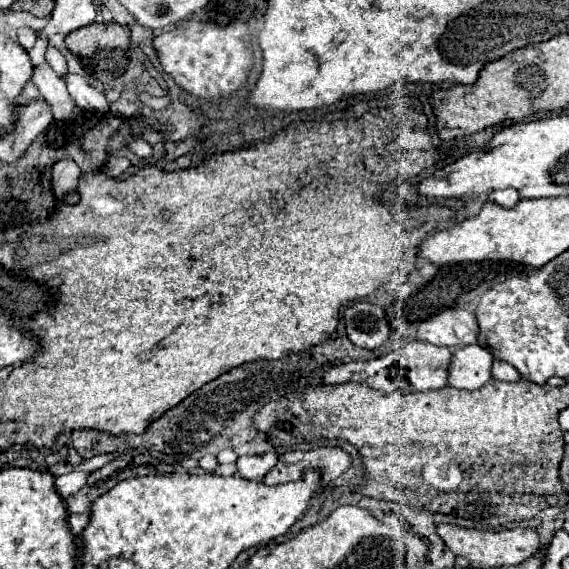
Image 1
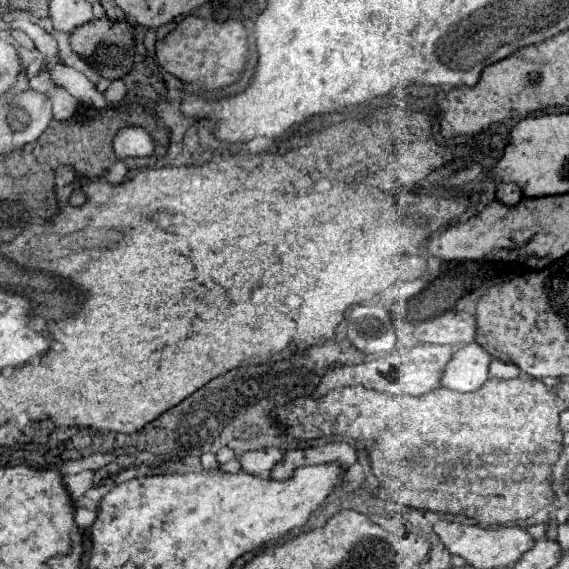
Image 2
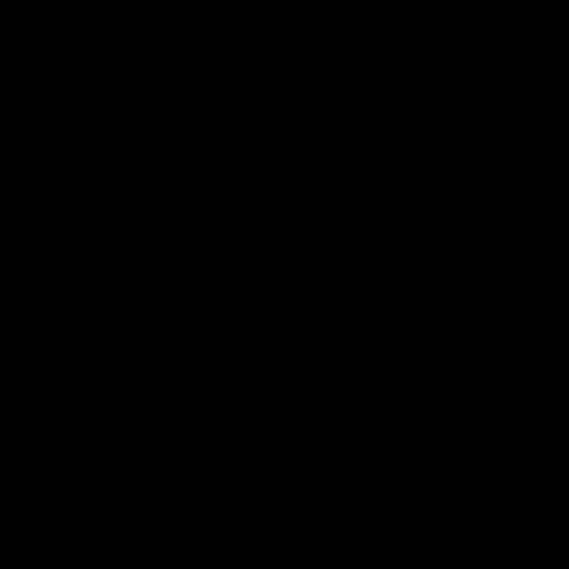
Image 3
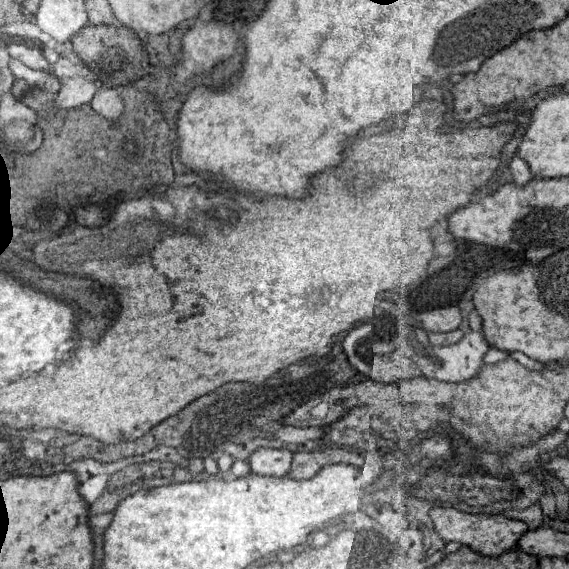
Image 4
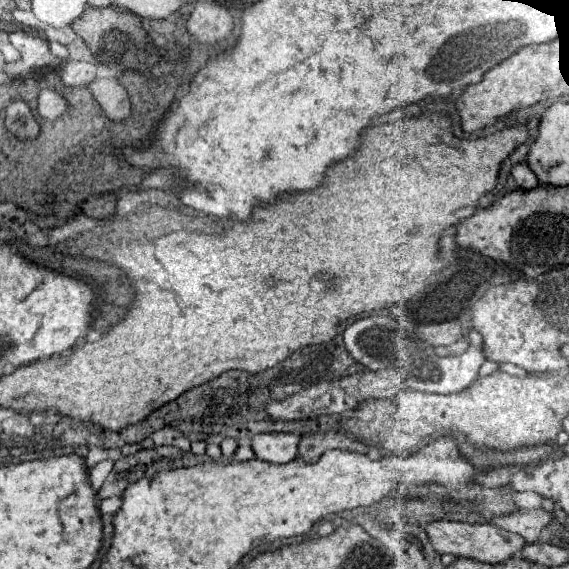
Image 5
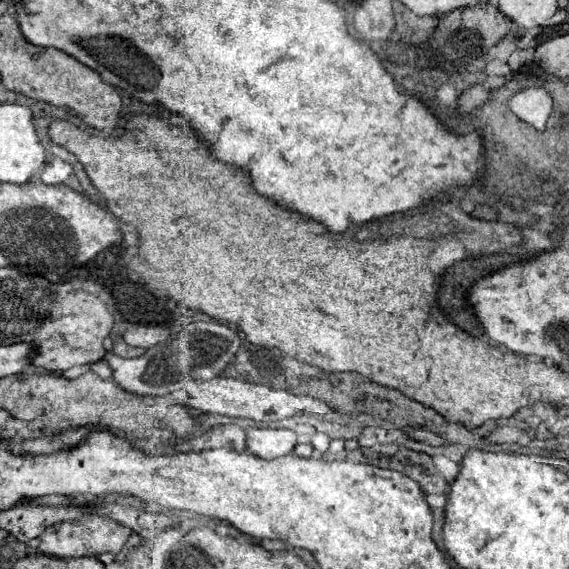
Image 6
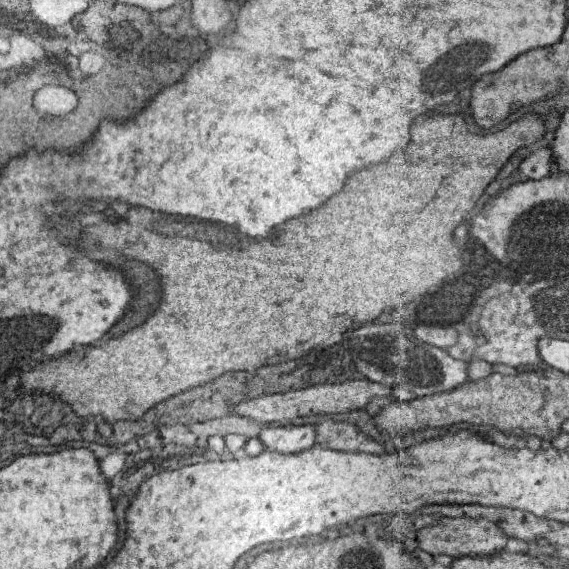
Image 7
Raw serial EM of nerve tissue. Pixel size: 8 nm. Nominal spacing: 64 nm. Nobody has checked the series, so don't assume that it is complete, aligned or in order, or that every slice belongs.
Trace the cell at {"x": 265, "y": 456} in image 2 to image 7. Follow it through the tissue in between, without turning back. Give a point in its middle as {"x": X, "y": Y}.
{"x": 283, "y": 440}

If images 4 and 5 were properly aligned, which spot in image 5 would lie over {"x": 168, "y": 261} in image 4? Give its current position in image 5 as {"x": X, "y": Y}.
{"x": 169, "y": 249}

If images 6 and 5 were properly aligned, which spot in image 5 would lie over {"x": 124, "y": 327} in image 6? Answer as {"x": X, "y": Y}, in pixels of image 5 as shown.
{"x": 460, "y": 326}

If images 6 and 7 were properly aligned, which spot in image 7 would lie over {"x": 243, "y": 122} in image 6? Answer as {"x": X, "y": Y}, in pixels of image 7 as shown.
{"x": 341, "y": 121}

